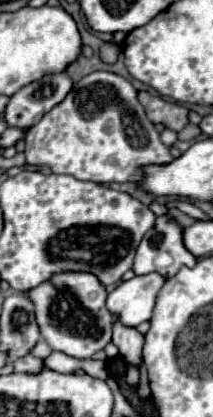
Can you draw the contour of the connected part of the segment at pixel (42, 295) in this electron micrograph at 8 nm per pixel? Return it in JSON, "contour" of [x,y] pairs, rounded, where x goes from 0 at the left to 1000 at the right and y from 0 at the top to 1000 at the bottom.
{"contour":[[[258,657],[258,667],[192,676],[164,686],[164,695],[127,695],[117,710],[164,734],[164,763],[192,806],[239,839],[277,839],[343,859],[427,859],[521,820],[531,758],[493,739],[502,695],[465,667],[446,667],[446,657]]]}

